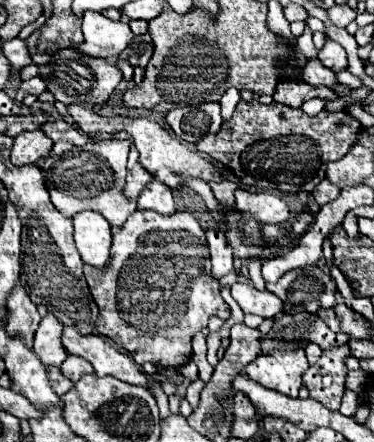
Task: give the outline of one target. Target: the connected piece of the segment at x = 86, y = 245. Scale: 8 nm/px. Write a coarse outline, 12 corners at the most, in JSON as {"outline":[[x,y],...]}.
{"outline":[[92,210],[74,218],[74,242],[82,260],[104,268],[112,232]]}

